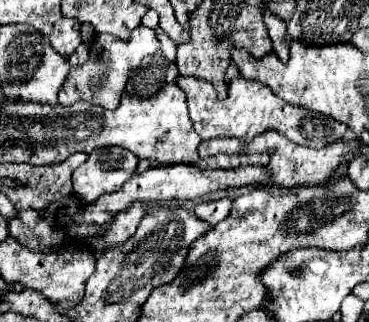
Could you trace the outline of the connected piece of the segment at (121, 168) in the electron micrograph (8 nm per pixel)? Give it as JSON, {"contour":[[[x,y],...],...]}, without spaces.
{"contour":[[[125,148],[93,150],[85,164],[73,172],[73,190],[79,200],[93,202],[101,194],[117,192],[135,174],[137,156]]]}

